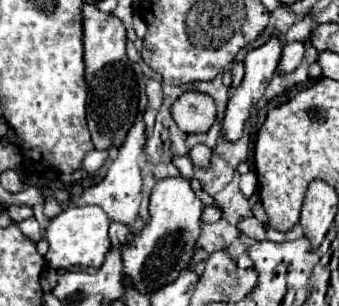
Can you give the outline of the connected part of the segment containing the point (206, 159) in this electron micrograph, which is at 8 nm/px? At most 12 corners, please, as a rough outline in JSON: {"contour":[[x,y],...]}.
{"contour":[[204,144],[190,150],[194,166],[208,168],[212,150]]}

